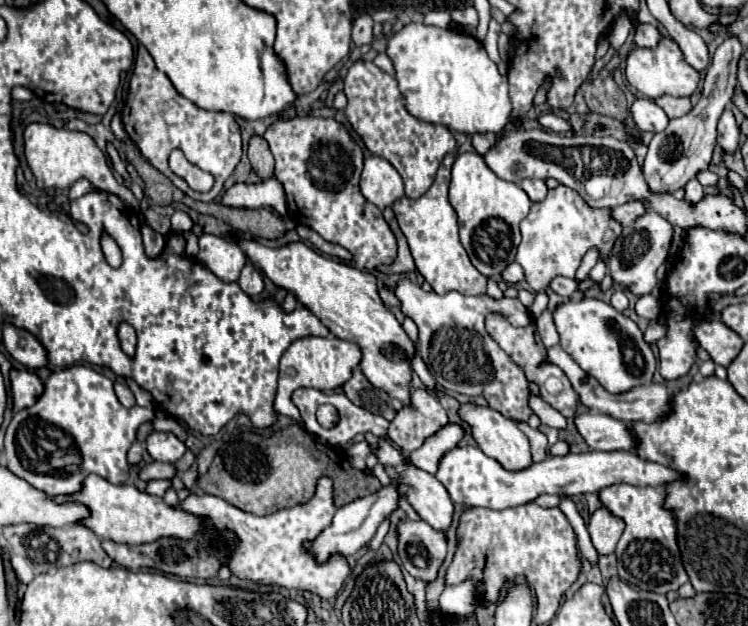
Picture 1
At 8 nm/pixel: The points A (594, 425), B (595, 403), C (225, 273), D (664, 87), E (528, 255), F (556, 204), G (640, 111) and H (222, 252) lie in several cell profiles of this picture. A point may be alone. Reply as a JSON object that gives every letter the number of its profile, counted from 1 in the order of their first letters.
{"A":1,"B":2,"C":3,"D":4,"E":5,"F":5,"G":6,"H":3}

